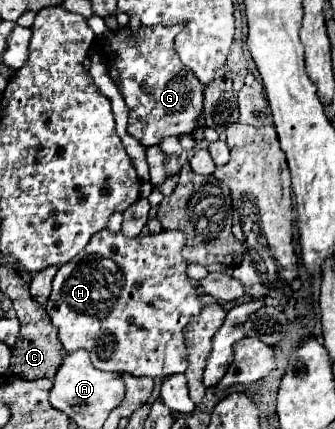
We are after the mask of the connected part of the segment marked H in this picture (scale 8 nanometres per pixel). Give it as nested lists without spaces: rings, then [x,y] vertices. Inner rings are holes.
[[[108,230],[94,234],[86,250],[76,260],[60,266],[46,304],[46,312],[58,328],[58,338],[64,350],[88,350],[92,364],[106,372],[128,372],[150,378],[184,372],[188,354],[182,330],[190,322],[190,316],[196,316],[202,310],[196,286],[192,286],[186,276],[188,262],[180,254],[184,242],[186,236],[178,230],[164,230],[160,234],[136,238],[124,238],[120,232],[110,234]]]

